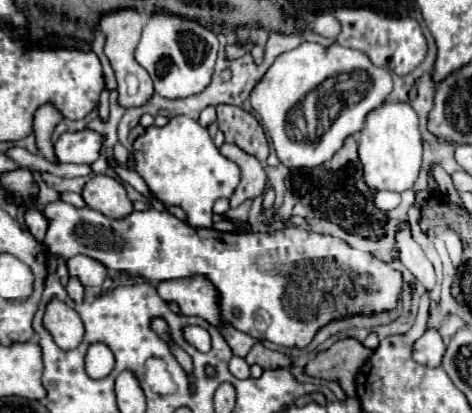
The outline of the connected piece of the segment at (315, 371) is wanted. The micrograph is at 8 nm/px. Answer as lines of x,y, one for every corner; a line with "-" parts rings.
343,339
337,341
331,349
317,353
317,357
307,363
305,371
311,377
337,379
347,397
355,397
355,375
371,353
373,351
365,349
355,339

